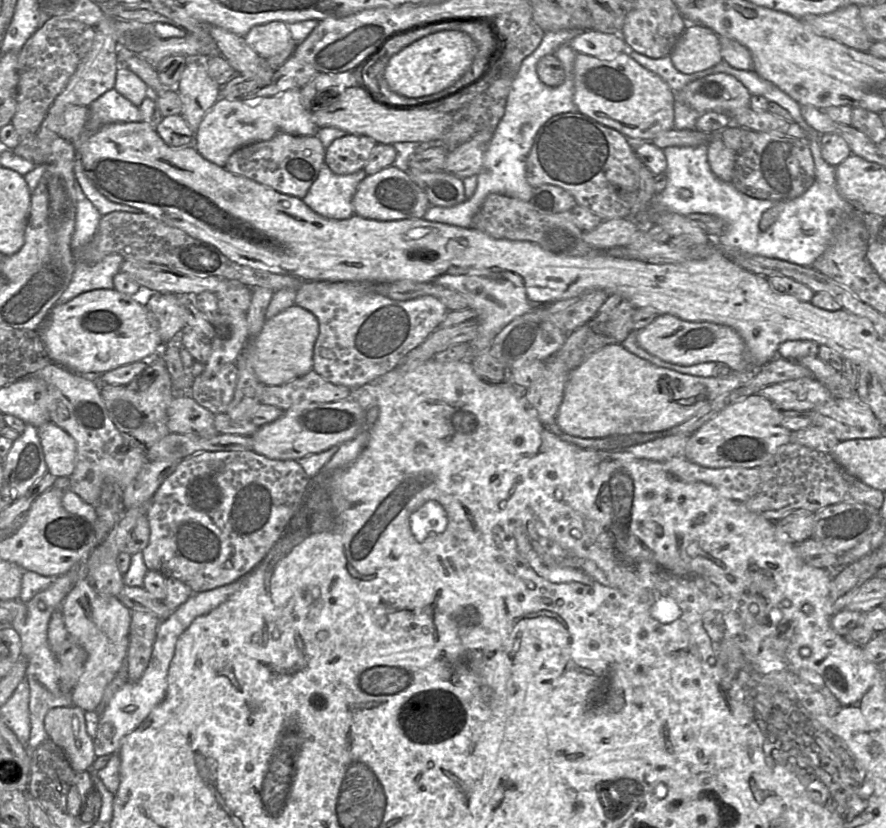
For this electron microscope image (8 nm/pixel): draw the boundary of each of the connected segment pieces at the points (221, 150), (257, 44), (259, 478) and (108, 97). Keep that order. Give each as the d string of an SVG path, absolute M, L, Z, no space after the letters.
M290 89L275 96L253 98L251 100L226 99L220 97L217 102L206 112L197 131L195 132L193 145L197 152L205 159L224 167L228 158L237 149L255 142L267 141L278 133L286 133L298 136L315 136L319 127L315 124L312 112L301 103L300 89Z
M281 21L256 25L243 38L264 59L281 53L293 43L287 24Z
M252 450L195 452L177 465L147 504L145 516L150 526L150 535L148 545L141 552L144 564L150 571L157 571L164 577L176 578L184 582L191 588L193 594L229 584L248 574L263 560L273 545L280 539L292 517L303 505L311 482L312 479L306 475L296 460L273 460Z
M114 88L90 105L87 130L97 130L105 124L142 122L139 107L119 94Z

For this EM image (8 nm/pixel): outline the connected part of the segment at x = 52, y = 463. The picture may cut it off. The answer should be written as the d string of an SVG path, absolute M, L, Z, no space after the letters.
M52 422L36 427L47 464L47 472L55 477L69 477L75 467L76 443Z

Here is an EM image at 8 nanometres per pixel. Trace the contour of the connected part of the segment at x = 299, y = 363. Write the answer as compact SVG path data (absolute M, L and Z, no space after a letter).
M293 305L265 320L260 333L250 342L250 363L261 383L281 385L313 369L313 349L319 333L317 318L308 310Z

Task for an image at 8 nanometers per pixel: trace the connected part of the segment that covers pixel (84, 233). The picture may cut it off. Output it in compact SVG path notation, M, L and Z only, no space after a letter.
M76 179L75 189L77 196L77 210L75 229L71 241L73 250L83 247L92 239L98 229L102 217L94 205L86 198Z

